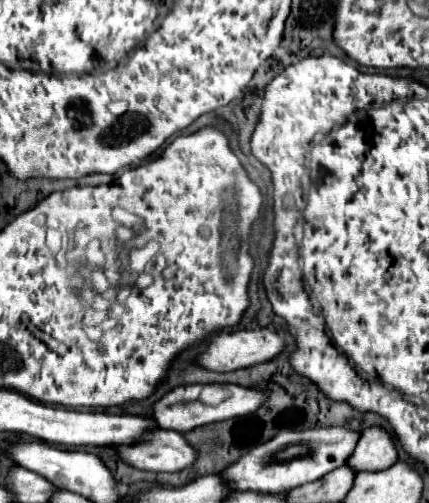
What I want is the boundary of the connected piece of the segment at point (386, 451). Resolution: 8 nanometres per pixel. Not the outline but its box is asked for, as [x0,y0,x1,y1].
[348,426,398,472]

